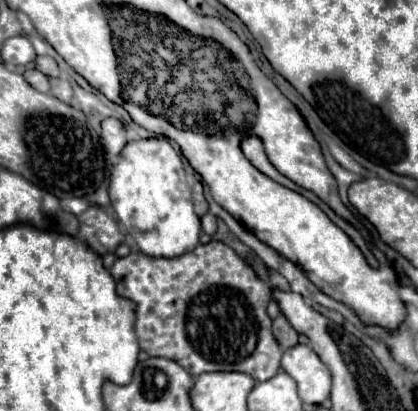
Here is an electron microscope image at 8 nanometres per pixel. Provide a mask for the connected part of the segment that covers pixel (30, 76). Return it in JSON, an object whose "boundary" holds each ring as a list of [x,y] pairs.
{"boundary":[[[33,69],[33,71],[25,71],[23,77],[25,77],[27,83],[29,83],[31,87],[35,87],[37,91],[41,91],[41,93],[49,93],[49,79],[47,79],[41,71],[37,71],[37,69]]]}

